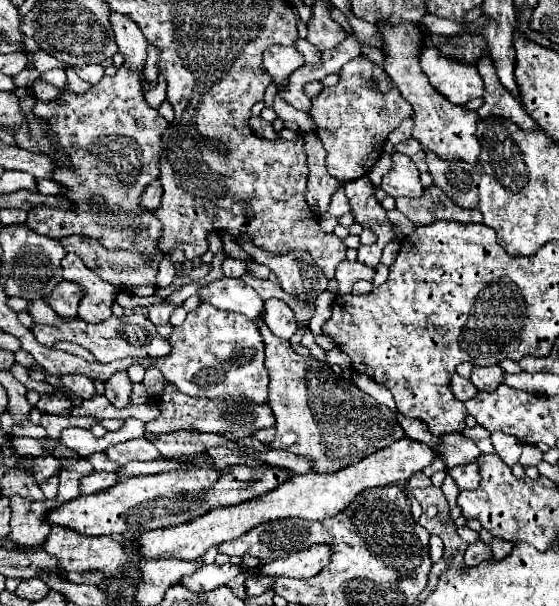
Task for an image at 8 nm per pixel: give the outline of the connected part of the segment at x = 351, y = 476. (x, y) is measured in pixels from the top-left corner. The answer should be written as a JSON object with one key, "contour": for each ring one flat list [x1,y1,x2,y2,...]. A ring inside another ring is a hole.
{"contour":[[401,438,393,442,391,446,377,450,363,458,361,462,347,466,345,470,339,470,337,474,305,474,305,476,293,476,285,480,275,490,257,496,249,502,241,502,237,506,219,506,209,510,207,514,177,524,167,526,161,530,149,530,137,536,137,550,141,560,155,560,155,558,177,558,177,560,197,560,201,554,205,554,207,548,217,546,227,540,235,540,247,530,269,522,277,518,305,518,305,520,325,520,329,516,337,516,343,512,355,498,367,488,375,486,389,486,389,484,403,484,407,482,415,472,421,472,427,464,433,462,437,454,421,442]]}

